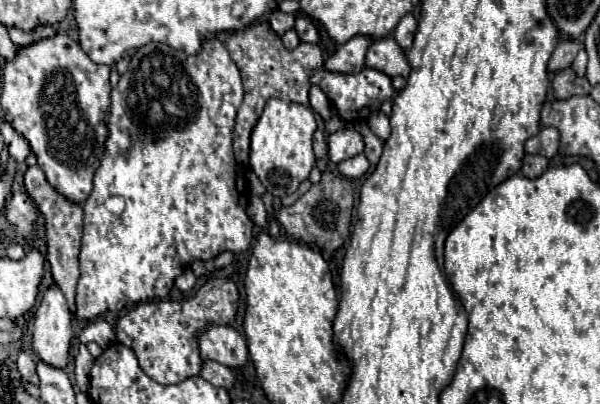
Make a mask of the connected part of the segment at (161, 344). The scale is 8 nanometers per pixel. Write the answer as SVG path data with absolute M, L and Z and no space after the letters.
M209 279L205 285L199 287L199 291L181 301L151 301L151 303L141 303L135 309L131 309L127 315L123 315L117 325L115 325L115 337L121 345L129 347L137 359L139 367L157 383L179 383L187 377L199 375L203 359L199 355L199 331L209 329L211 325L229 325L235 321L239 309L239 289L235 281L231 279Z

